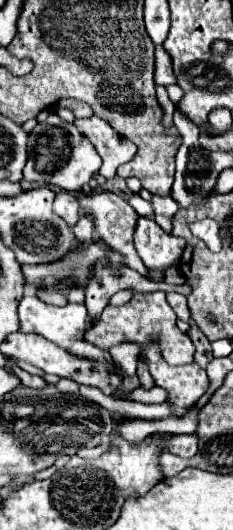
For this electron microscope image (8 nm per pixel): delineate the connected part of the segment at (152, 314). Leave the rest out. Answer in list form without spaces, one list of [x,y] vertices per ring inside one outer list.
[[[162,291],[134,293],[134,297],[122,307],[108,305],[106,311],[102,311],[100,321],[90,331],[86,331],[86,341],[94,343],[100,349],[110,349],[120,343],[136,343],[140,347],[146,347],[146,343],[156,341],[160,345],[160,349],[164,351],[166,361],[172,365],[190,363],[194,357],[194,345],[192,345],[190,337],[176,327],[174,309],[168,305],[166,295]]]

